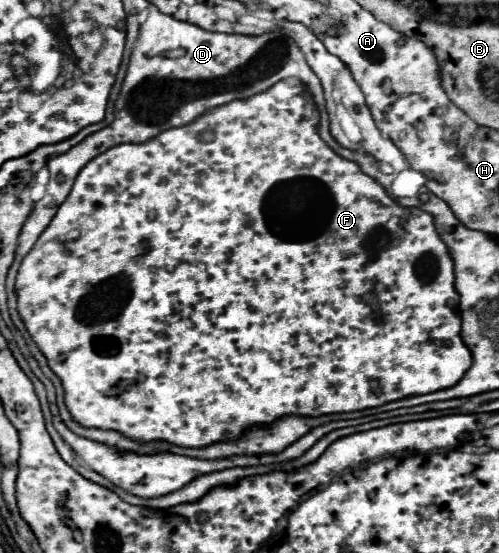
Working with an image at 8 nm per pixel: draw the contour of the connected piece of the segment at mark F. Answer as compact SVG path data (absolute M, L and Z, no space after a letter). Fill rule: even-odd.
M280 82L280 84L274 84L270 90L266 90L262 94L256 94L256 96L252 96L248 100L236 100L236 102L230 102L226 106L214 108L212 112L200 116L192 124L186 124L182 128L170 128L170 130L158 134L156 138L152 138L152 140L148 140L144 144L120 144L120 146L114 146L114 148L102 152L100 156L96 156L94 160L90 160L80 170L76 182L72 186L72 196L68 196L58 206L56 216L52 218L48 228L40 234L40 238L36 240L30 254L22 260L22 266L20 266L18 276L16 276L18 312L20 312L22 320L24 320L30 336L34 338L38 348L48 358L48 366L54 370L56 376L60 376L60 380L64 384L64 392L66 392L68 410L72 412L72 418L78 424L90 426L90 428L116 428L118 432L124 432L124 436L134 438L134 440L144 440L144 442L148 442L148 440L166 440L166 442L172 442L172 444L178 444L178 446L200 448L200 446L208 446L208 444L214 444L214 442L220 442L220 440L236 440L252 424L270 424L272 420L276 420L280 416L290 416L290 414L296 414L296 416L322 416L322 414L354 412L364 410L364 408L374 408L374 406L382 406L386 402L400 400L400 398L406 398L406 396L428 394L428 392L434 392L434 390L450 388L464 376L464 372L472 364L472 354L470 354L470 350L464 346L464 342L460 338L460 310L458 310L458 292L454 288L452 258L450 258L450 254L446 250L446 244L436 234L432 216L426 214L420 208L402 208L400 204L396 204L376 180L372 180L370 176L366 176L358 168L356 162L348 162L348 160L336 156L322 142L316 128L318 128L318 110L314 106L312 96L306 92L306 88L304 86L288 86L286 82ZM44 240L58 240L58 248L56 250L44 250L44 246L42 246Z

